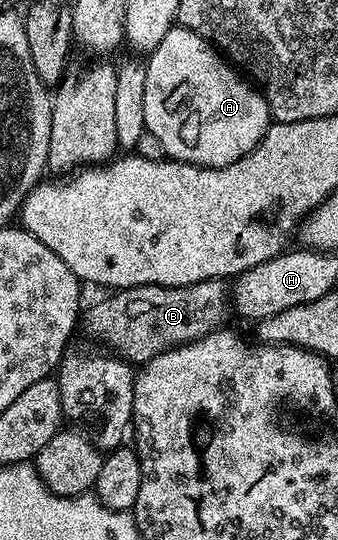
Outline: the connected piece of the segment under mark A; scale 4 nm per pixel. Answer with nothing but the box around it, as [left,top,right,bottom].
[142,25,270,166]

